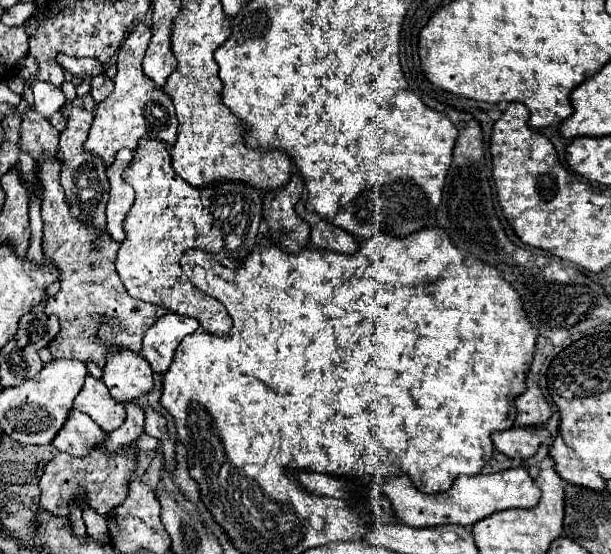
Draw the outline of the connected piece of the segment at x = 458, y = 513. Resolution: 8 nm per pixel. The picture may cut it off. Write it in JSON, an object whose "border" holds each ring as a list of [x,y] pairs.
{"border":[[[514,467],[494,475],[476,475],[476,477],[458,475],[450,491],[436,493],[436,495],[424,495],[422,491],[416,491],[416,487],[412,487],[412,481],[406,475],[388,479],[386,485],[382,485],[382,489],[394,505],[398,523],[412,525],[412,527],[432,527],[432,525],[446,525],[446,523],[470,527],[492,513],[514,509],[514,507],[530,509],[540,501],[540,489],[534,483],[534,479],[528,475],[526,467]]]}

